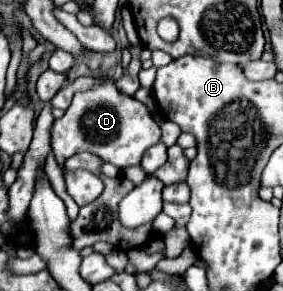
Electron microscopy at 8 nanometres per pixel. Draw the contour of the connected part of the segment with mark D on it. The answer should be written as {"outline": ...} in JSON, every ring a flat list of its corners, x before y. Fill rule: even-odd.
{"outline":[[107,78,105,84,93,90,77,92,65,116,55,120,51,130,51,148,59,164,63,164,65,158,77,152,89,150,91,154,97,154,119,170,139,164,145,150,149,146,155,146,159,140,161,130,147,106,135,100,133,96,119,92,113,78]]}

